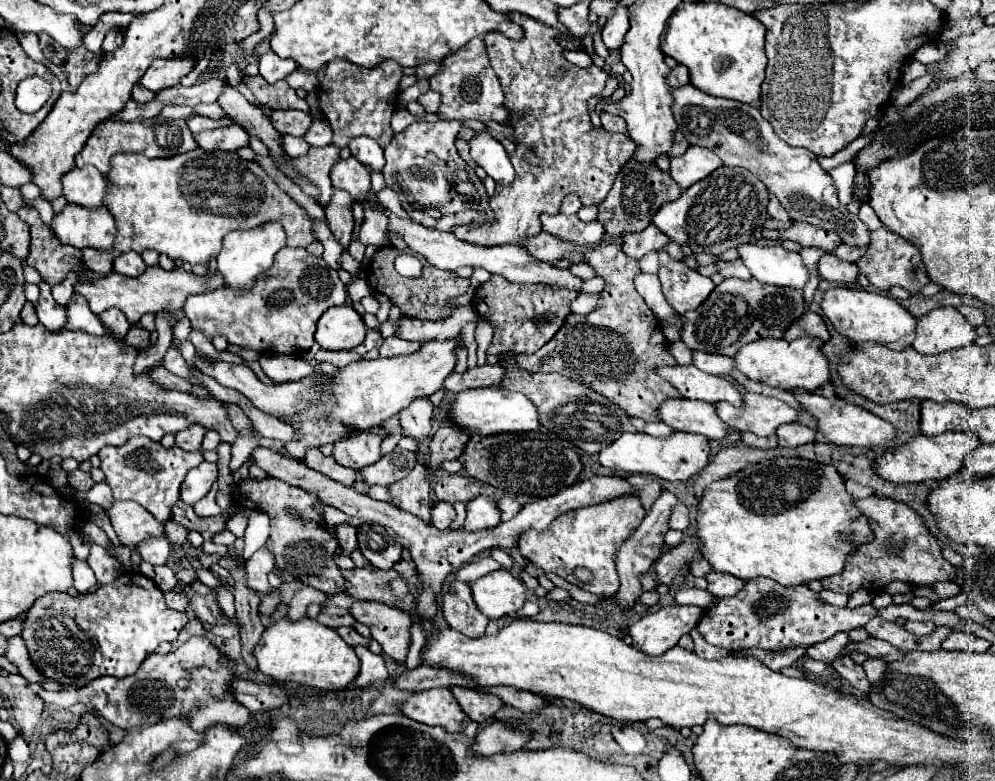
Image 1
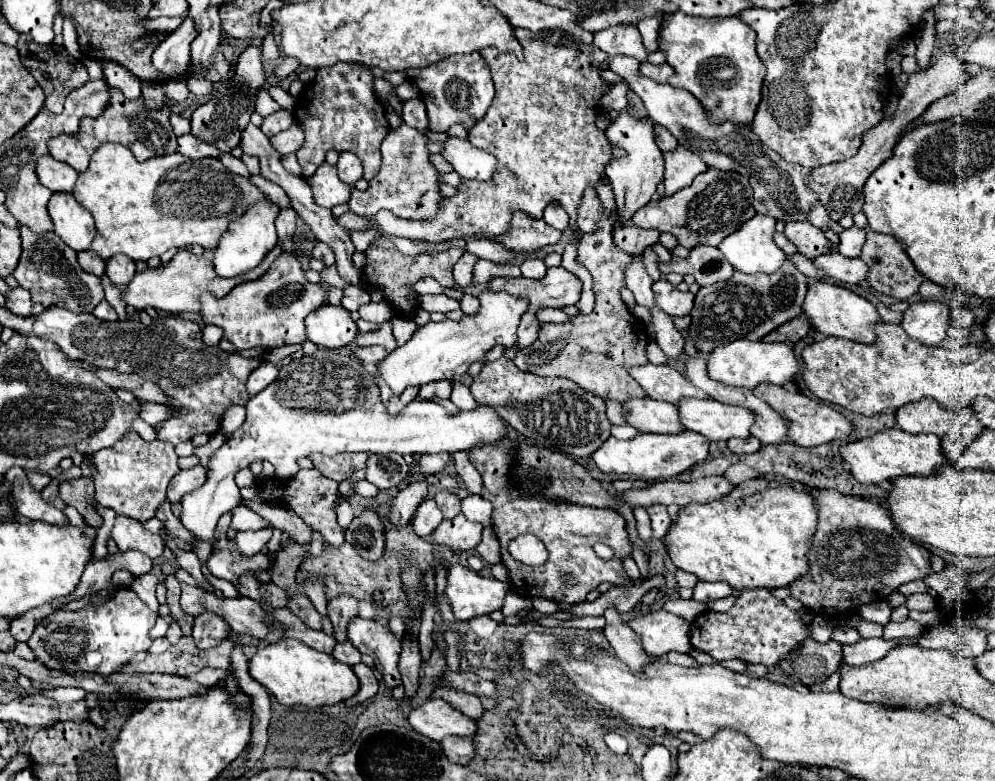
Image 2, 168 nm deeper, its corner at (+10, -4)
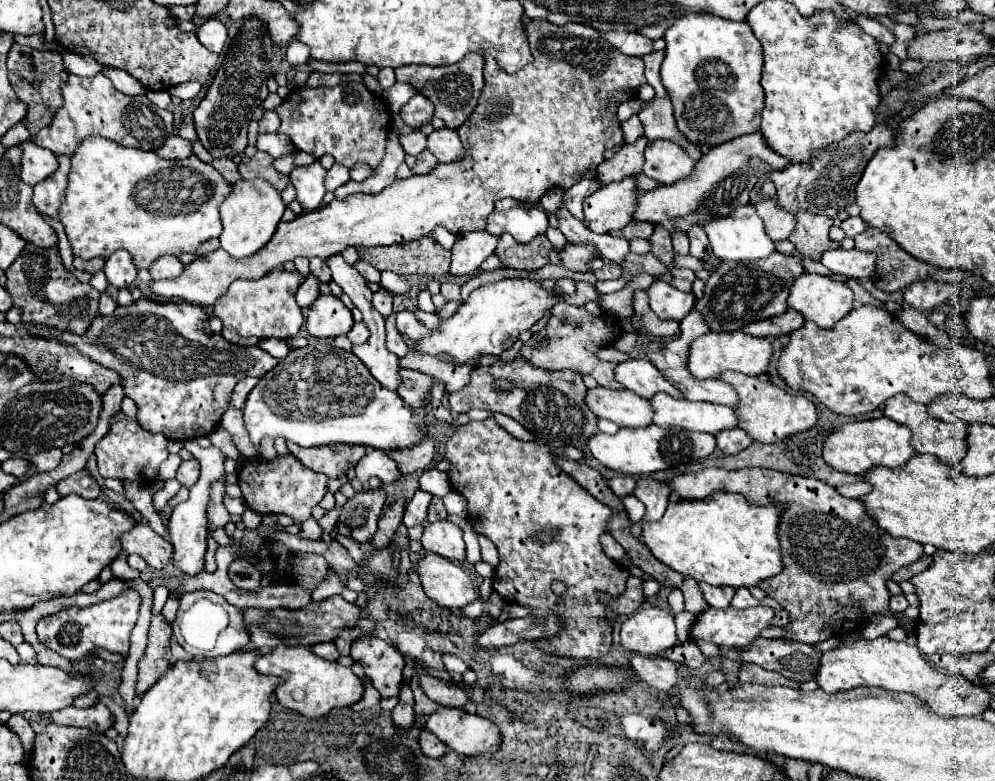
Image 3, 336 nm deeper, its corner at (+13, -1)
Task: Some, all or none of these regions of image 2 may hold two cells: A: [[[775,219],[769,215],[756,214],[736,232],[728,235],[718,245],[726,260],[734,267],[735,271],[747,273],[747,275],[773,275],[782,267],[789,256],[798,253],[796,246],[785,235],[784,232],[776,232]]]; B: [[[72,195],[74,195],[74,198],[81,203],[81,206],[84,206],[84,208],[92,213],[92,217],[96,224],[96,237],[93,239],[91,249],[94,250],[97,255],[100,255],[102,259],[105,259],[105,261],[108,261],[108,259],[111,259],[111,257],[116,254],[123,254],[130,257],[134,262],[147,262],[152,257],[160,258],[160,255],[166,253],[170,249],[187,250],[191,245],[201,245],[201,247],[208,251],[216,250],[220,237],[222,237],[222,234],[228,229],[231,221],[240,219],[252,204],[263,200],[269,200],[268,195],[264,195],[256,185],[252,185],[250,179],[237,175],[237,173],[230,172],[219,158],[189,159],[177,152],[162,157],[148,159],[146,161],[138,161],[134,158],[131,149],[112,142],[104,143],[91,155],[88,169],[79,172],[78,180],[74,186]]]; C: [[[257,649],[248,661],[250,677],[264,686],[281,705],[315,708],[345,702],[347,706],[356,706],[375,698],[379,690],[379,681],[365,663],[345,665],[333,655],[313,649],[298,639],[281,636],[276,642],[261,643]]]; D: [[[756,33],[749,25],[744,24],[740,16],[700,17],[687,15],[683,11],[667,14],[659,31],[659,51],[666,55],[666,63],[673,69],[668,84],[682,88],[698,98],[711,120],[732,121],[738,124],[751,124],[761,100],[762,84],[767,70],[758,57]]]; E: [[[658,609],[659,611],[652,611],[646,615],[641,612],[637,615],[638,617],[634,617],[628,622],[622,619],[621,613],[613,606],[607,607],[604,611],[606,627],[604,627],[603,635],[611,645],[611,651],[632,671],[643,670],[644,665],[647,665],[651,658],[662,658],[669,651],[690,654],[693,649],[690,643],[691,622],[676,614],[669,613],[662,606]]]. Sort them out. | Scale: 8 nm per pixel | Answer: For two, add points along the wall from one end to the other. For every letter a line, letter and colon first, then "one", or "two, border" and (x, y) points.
A: two, border (776, 232), (772, 237), (773, 242), (787, 257)
B: one
C: two, border (352, 666), (351, 670), (358, 680), (358, 687), (344, 701)
D: one
E: two, border (627, 622), (640, 639), (643, 650), (651, 657)

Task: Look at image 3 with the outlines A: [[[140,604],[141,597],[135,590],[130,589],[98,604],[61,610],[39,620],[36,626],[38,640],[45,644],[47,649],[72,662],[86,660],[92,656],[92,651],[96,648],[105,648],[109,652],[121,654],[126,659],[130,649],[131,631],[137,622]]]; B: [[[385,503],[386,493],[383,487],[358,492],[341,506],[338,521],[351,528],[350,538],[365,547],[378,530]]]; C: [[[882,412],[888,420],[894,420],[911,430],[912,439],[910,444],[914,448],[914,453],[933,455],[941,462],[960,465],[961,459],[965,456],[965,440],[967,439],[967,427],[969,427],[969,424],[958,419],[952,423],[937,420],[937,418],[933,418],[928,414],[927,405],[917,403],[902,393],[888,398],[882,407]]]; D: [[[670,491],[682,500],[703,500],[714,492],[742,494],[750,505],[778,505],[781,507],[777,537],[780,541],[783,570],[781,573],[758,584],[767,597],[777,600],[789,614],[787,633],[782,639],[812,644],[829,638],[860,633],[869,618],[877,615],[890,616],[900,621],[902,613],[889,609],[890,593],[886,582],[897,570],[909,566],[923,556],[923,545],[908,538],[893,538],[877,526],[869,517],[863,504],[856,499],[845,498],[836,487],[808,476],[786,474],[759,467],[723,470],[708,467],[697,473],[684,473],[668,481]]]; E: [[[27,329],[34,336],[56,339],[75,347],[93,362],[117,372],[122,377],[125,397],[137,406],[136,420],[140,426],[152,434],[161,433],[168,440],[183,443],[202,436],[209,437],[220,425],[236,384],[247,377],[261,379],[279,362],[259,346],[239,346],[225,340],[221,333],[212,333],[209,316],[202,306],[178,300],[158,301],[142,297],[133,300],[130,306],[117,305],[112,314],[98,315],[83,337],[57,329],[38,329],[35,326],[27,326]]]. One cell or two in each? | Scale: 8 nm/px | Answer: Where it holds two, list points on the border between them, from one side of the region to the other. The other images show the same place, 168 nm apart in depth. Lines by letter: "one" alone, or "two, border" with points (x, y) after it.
A: one
B: one
C: one
D: one
E: one

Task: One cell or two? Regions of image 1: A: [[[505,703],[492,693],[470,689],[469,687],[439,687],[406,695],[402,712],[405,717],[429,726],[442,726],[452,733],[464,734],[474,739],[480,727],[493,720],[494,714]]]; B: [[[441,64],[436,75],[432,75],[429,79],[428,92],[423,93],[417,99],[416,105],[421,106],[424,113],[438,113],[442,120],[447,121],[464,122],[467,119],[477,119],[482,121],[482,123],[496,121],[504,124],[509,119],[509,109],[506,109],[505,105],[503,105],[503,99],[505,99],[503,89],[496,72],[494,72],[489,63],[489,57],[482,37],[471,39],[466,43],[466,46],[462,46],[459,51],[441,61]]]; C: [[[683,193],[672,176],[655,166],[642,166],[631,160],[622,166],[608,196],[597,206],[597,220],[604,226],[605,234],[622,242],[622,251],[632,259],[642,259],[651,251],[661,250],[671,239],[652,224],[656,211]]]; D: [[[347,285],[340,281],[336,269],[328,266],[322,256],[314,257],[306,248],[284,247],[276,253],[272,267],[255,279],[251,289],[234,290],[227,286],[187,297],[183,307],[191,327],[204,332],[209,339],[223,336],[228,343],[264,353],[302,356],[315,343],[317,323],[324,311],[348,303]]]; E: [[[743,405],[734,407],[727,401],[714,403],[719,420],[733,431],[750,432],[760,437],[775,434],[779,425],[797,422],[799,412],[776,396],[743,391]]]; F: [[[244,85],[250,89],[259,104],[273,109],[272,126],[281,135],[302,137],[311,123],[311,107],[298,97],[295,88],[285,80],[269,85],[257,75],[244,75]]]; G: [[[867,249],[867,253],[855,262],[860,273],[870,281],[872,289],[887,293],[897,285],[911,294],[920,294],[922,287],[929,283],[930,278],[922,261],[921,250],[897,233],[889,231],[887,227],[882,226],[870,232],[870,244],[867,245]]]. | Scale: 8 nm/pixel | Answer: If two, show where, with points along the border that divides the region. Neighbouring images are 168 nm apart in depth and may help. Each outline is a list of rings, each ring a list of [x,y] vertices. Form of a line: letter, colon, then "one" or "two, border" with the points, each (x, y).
A: two, border (449, 687), (450, 694), (457, 704), (480, 726)
B: two, border (429, 90), (436, 91), (440, 97), (437, 112)
C: two, border (651, 224), (648, 224), (639, 231), (625, 232), (620, 238)
D: one
E: one
F: two, border (273, 110), (298, 109), (309, 114)
G: one

